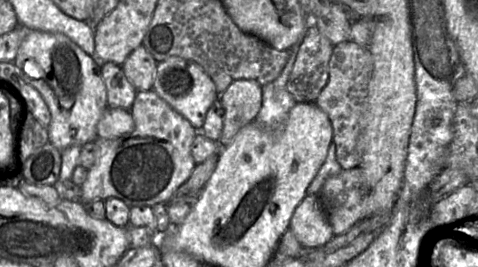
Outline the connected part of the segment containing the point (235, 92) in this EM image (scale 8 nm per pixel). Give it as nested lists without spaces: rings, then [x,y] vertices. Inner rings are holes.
[[[235,80],[220,95],[220,101],[225,116],[218,142],[225,148],[244,126],[256,120],[262,105],[262,85],[255,80]]]

